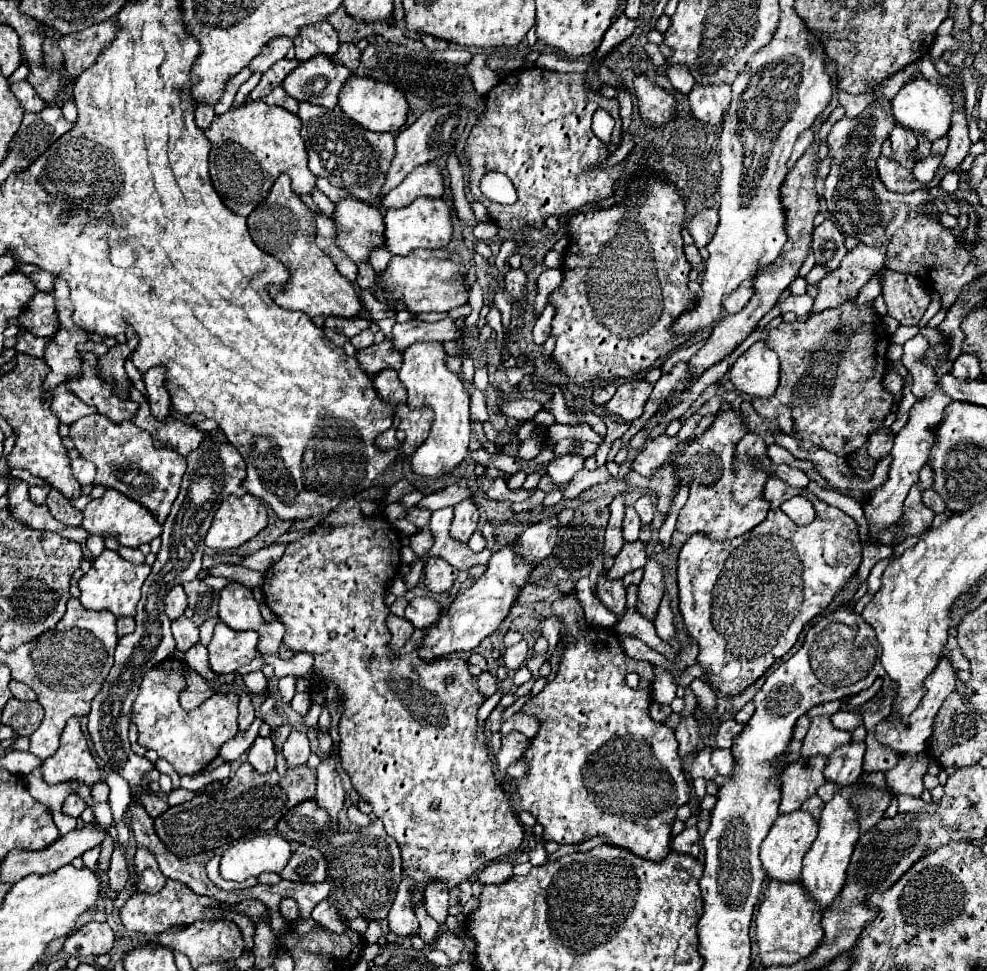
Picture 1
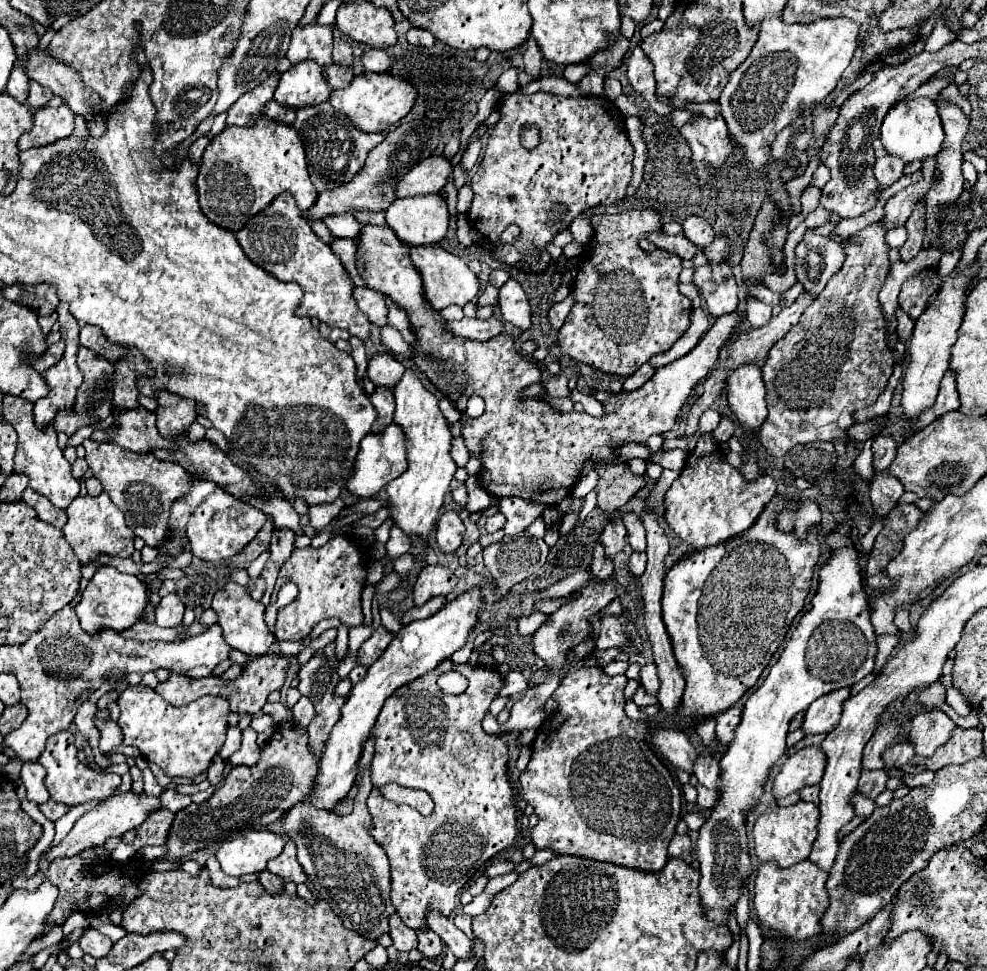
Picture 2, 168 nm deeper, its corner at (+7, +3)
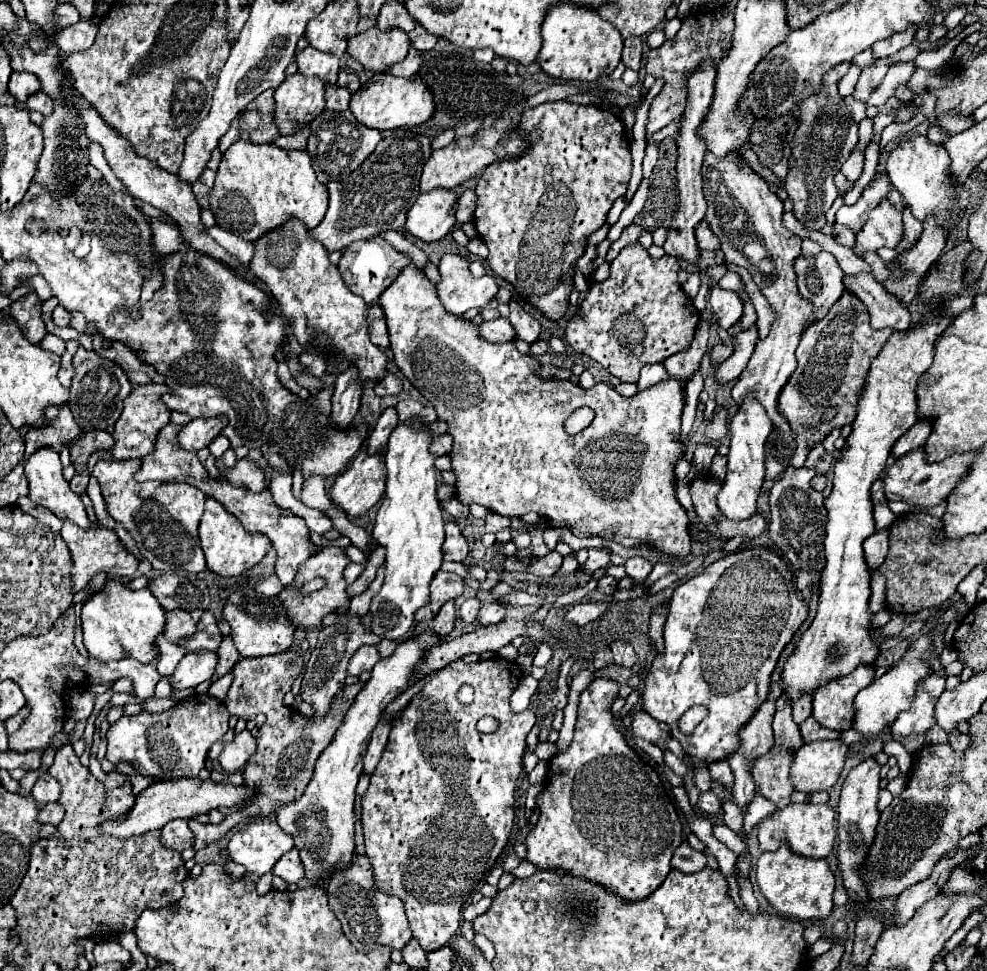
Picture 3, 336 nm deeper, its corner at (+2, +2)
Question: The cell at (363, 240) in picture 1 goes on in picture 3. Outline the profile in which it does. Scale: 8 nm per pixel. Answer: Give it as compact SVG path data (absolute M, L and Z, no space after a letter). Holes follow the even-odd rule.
M406 266L402 270L402 274L394 280L394 284L390 288L386 288L380 296L380 306L386 314L386 322L388 322L388 332L390 332L390 348L394 354L394 362L396 366L402 370L402 374L420 390L420 394L434 406L438 420L448 424L446 434L452 436L452 450L448 452L450 460L452 460L452 470L456 474L456 498L470 506L470 504L480 504L500 516L508 516L508 518L522 518L526 512L536 512L540 516L544 516L546 520L550 520L552 528L570 528L572 534L576 536L602 536L602 538L610 538L626 548L634 548L640 544L650 544L654 546L660 554L672 556L676 560L684 560L690 554L690 534L688 534L688 514L686 510L680 506L678 498L676 498L676 474L674 474L674 466L676 462L686 454L686 446L680 440L680 416L682 416L682 408L684 408L684 380L678 378L668 378L656 386L650 386L650 390L642 390L632 398L624 398L620 396L614 388L610 388L608 384L596 384L590 390L582 390L578 384L572 384L568 380L552 380L546 382L542 378L538 378L534 374L534 370L538 368L538 360L534 356L528 354L520 354L514 346L514 342L504 342L504 344L492 344L486 342L478 336L478 326L474 326L472 322L460 320L456 316L450 316L438 296L436 296L436 288L434 284L414 266ZM580 406L588 406L596 412L596 418L592 420L592 424L580 432L578 436L564 436L564 418L568 418L574 410L578 410Z

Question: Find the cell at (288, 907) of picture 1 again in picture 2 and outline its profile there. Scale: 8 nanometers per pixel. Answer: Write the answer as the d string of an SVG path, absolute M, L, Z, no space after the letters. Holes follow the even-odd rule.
M267 869L261 873L259 883L265 887L267 893L283 893L283 887L285 887L285 881L283 881L281 877L275 877L275 875L269 873Z

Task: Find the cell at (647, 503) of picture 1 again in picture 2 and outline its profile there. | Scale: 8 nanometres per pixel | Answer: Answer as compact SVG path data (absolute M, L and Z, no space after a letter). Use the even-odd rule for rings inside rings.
M633 511L623 513L623 523L627 527L627 533L629 533L627 541L633 547L633 551L645 551L645 527L643 527L639 515Z

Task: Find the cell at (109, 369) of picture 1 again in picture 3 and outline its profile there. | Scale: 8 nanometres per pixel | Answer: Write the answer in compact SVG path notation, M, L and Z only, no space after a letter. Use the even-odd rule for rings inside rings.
M146 384L146 386L138 386L132 390L132 394L126 398L124 402L124 410L120 420L114 426L114 448L110 450L110 454L116 460L130 460L130 458L144 458L146 454L150 454L154 450L154 440L158 436L158 432L170 422L170 414L172 410L162 402L162 394L170 392L170 388L166 388L164 384Z

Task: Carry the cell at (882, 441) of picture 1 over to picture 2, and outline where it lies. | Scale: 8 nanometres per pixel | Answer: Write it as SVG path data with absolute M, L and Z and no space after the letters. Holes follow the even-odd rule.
M875 471L871 485L869 485L869 495L871 503L875 507L875 515L887 515L899 501L899 497L905 493L905 487L901 487L901 481L893 479L887 471Z

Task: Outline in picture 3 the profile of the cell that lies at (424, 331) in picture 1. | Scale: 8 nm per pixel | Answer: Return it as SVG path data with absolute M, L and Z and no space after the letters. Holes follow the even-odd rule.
M498 318L492 322L480 324L480 336L488 342L510 342L516 338L516 332L506 318Z

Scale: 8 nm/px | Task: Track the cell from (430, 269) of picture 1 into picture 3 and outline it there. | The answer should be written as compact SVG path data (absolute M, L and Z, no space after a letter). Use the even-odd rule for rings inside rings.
M446 254L438 270L442 280L438 284L438 298L446 312L462 316L470 308L486 308L496 298L496 280L490 274L474 278L468 260L458 254Z

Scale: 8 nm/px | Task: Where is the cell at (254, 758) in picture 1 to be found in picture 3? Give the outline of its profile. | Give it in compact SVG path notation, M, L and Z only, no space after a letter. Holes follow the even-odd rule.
M242 730L240 734L234 736L232 742L228 742L224 746L218 762L220 762L224 772L232 774L232 772L242 770L254 752L256 752L254 736L250 734L250 730Z

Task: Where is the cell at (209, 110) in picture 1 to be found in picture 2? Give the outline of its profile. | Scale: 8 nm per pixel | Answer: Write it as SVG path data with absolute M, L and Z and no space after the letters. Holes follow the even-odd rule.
M205 135L205 137L199 137L197 141L193 141L193 143L191 143L191 147L189 147L189 155L191 155L197 163L201 161L201 155L203 155L203 151L205 151L207 143L209 143L209 137L207 135Z

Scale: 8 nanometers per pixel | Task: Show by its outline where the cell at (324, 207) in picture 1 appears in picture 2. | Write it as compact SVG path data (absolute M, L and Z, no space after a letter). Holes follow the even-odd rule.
M335 213L335 215L327 215L323 217L323 223L329 227L329 231L335 235L335 237L359 237L359 223L355 221L353 215L349 213Z

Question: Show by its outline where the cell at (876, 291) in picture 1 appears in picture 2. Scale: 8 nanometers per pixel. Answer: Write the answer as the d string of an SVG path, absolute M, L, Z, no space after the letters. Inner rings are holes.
M896 227L886 233L885 239L889 248L900 248L907 240L907 232L905 227Z

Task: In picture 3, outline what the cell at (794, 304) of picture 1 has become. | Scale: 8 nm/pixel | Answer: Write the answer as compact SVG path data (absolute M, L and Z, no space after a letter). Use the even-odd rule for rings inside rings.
M636 224L628 226L628 228L622 232L622 236L620 236L612 246L610 246L610 250L608 250L608 254L606 254L606 262L612 262L624 246L638 242L638 236L640 236L642 232L644 232L644 228L640 228L640 226L636 226Z

